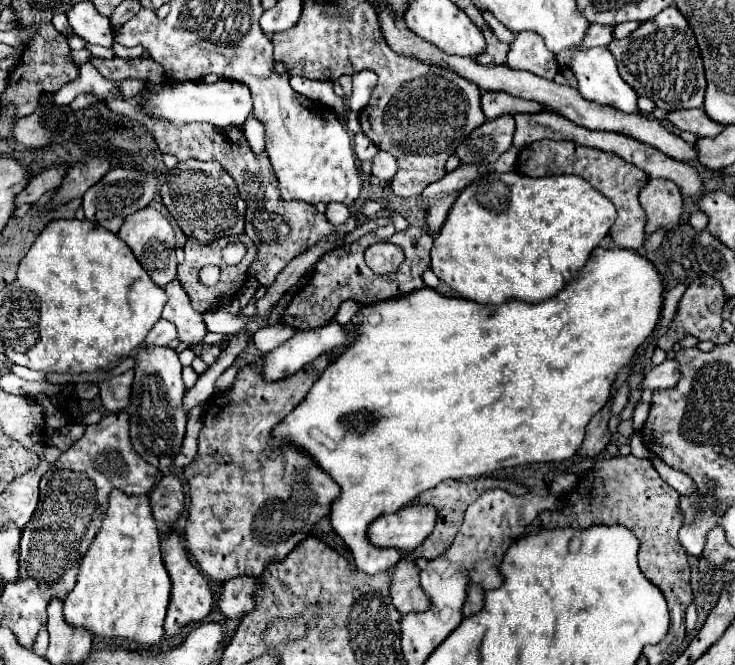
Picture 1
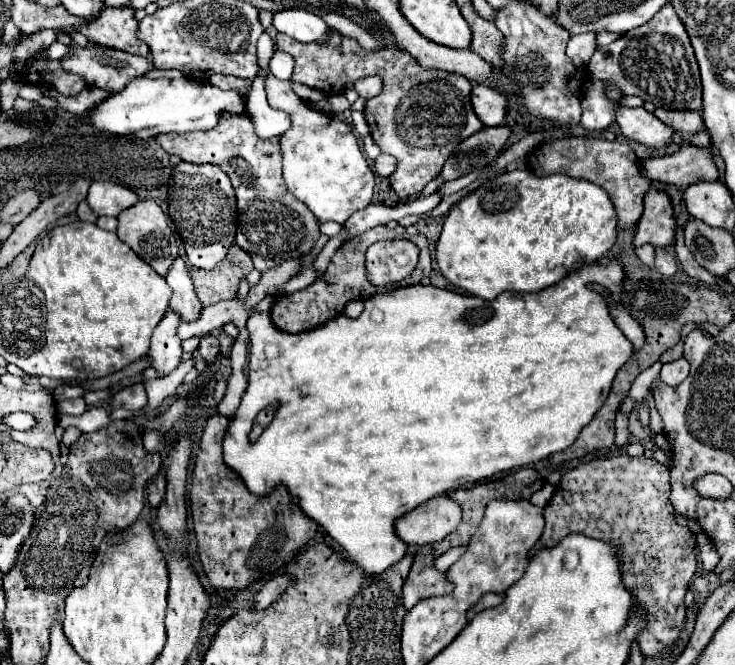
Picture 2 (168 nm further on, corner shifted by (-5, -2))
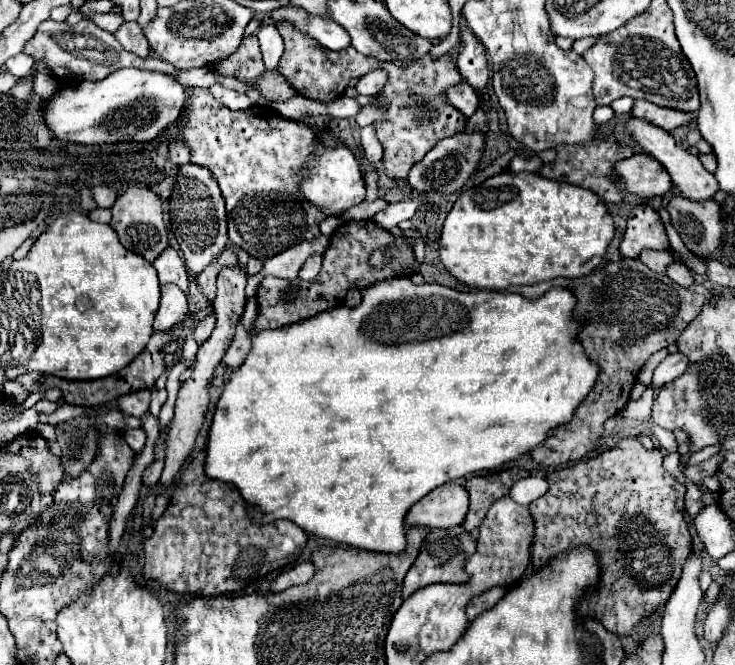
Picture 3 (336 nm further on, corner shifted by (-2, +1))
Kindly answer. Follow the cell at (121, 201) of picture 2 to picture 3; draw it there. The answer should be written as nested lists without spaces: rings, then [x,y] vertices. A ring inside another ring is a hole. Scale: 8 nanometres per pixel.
[[[100,184],[100,186],[92,186],[92,198],[96,200],[96,204],[98,204],[100,208],[112,208],[112,204],[114,204],[116,198],[118,198],[118,194],[116,194],[112,188]]]

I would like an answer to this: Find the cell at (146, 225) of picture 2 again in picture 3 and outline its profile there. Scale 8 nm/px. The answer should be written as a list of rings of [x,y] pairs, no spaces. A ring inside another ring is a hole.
[[[138,186],[128,188],[112,206],[110,226],[120,236],[122,246],[126,246],[130,252],[144,256],[148,262],[154,262],[170,246],[168,230],[166,230],[166,224],[162,218],[162,202],[148,188],[138,188]]]

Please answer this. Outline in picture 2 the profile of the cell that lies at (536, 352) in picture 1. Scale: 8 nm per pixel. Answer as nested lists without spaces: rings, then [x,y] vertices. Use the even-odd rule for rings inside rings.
[[[617,261],[607,263],[607,265],[589,263],[589,265],[581,267],[579,271],[571,273],[569,277],[565,277],[563,281],[559,281],[557,285],[551,285],[551,287],[539,291],[539,293],[501,293],[501,295],[497,295],[493,301],[483,301],[481,297],[461,295],[461,293],[453,293],[453,291],[447,291],[447,289],[437,289],[437,287],[433,287],[433,285],[399,287],[399,289],[393,289],[393,291],[389,291],[389,293],[377,293],[377,295],[369,297],[369,299],[365,301],[365,309],[363,309],[361,317],[357,317],[357,319],[349,319],[349,317],[341,315],[341,317],[335,317],[333,321],[327,321],[325,325],[319,325],[317,329],[311,329],[309,333],[295,333],[295,335],[293,335],[293,333],[281,333],[281,331],[273,325],[273,321],[269,319],[269,313],[265,313],[265,311],[255,311],[255,313],[251,313],[251,317],[249,317],[249,321],[247,321],[247,325],[249,325],[249,345],[251,345],[251,347],[249,347],[247,389],[245,389],[245,393],[243,393],[243,397],[241,397],[241,403],[239,403],[237,411],[233,413],[231,423],[229,423],[229,429],[227,429],[225,437],[223,437],[223,459],[225,459],[225,463],[229,465],[229,469],[233,469],[241,479],[245,479],[245,485],[247,485],[247,489],[249,489],[253,495],[269,495],[275,487],[285,485],[287,491],[289,491],[291,495],[295,495],[295,501],[297,501],[299,509],[303,509],[303,513],[305,513],[307,517],[311,517],[313,521],[317,521],[317,523],[319,523],[319,525],[321,525],[321,527],[323,527],[323,529],[325,529],[325,531],[327,531],[327,533],[329,533],[329,535],[331,535],[331,537],[333,537],[333,539],[335,539],[335,541],[351,555],[351,557],[353,557],[353,561],[365,569],[365,573],[369,573],[369,575],[371,575],[371,573],[383,573],[387,567],[395,565],[395,563],[397,563],[399,559],[403,559],[403,555],[407,553],[407,543],[403,543],[403,541],[397,537],[397,533],[395,533],[395,521],[397,521],[399,517],[403,517],[405,513],[409,513],[409,511],[415,509],[417,505],[429,501],[431,497],[443,495],[443,493],[453,491],[453,489],[463,487],[463,485],[473,485],[475,481],[487,479],[487,477],[491,477],[491,475],[495,475],[495,473],[501,473],[501,471],[511,471],[512,469],[521,468],[529,464],[535,464],[537,461],[545,459],[547,455],[551,455],[551,453],[565,451],[567,447],[573,445],[573,441],[575,441],[575,437],[581,433],[581,429],[593,419],[595,411],[603,405],[605,397],[609,395],[611,381],[613,381],[617,369],[619,369],[621,365],[625,365],[625,361],[631,357],[633,345],[631,345],[631,341],[621,333],[621,329],[613,323],[613,317],[609,315],[607,301],[605,301],[599,293],[587,289],[587,283],[599,283],[599,285],[603,285],[603,287],[609,289],[609,293],[613,295],[613,299],[619,299],[619,297],[621,297],[621,283],[623,283],[623,269],[621,269],[621,265],[619,265]],[[271,403],[277,403],[277,411],[275,411],[275,417],[273,417],[271,425],[267,425],[267,429],[263,429],[263,433],[259,435],[257,441],[249,441],[253,417],[255,417],[261,409],[265,409],[267,405],[271,405]]]

